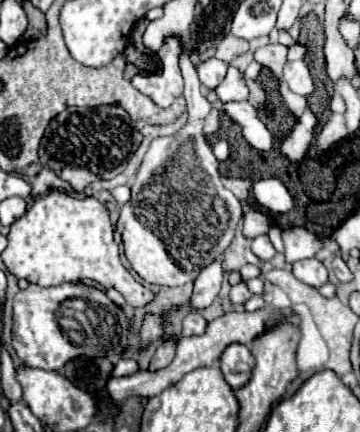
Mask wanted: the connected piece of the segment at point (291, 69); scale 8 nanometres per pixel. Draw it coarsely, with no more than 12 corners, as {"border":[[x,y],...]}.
{"border":[[304,61],[284,67],[284,81],[298,95],[310,95],[314,83]]}

